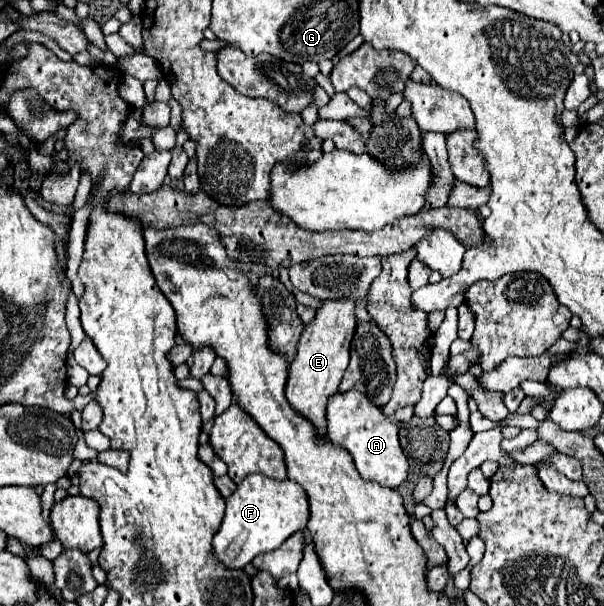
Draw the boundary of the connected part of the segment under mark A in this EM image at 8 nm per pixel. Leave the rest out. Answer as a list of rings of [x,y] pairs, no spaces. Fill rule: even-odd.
[[[356,391],[334,393],[328,401],[326,417],[328,417],[328,439],[352,455],[354,465],[364,479],[376,481],[384,487],[398,487],[400,483],[406,481],[408,463],[398,441],[398,427],[382,413],[380,407],[372,405],[372,401],[364,397],[364,393]]]

